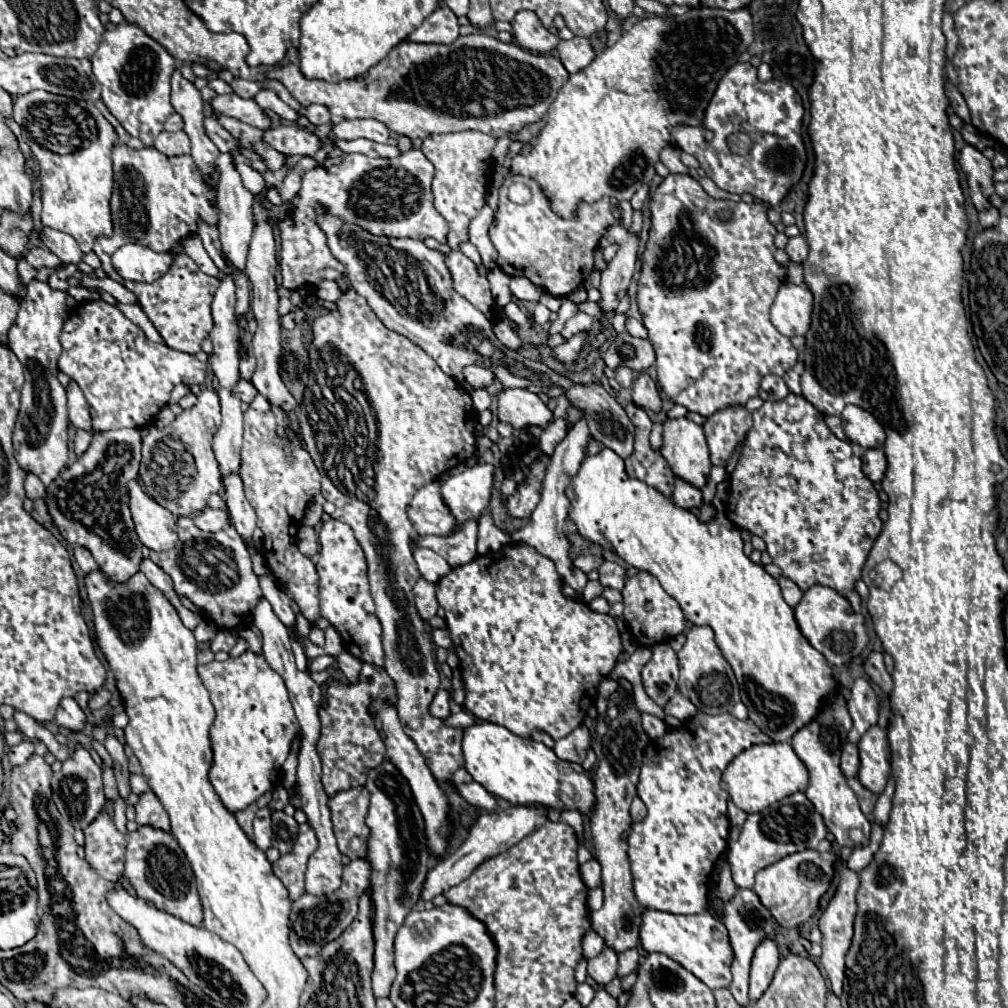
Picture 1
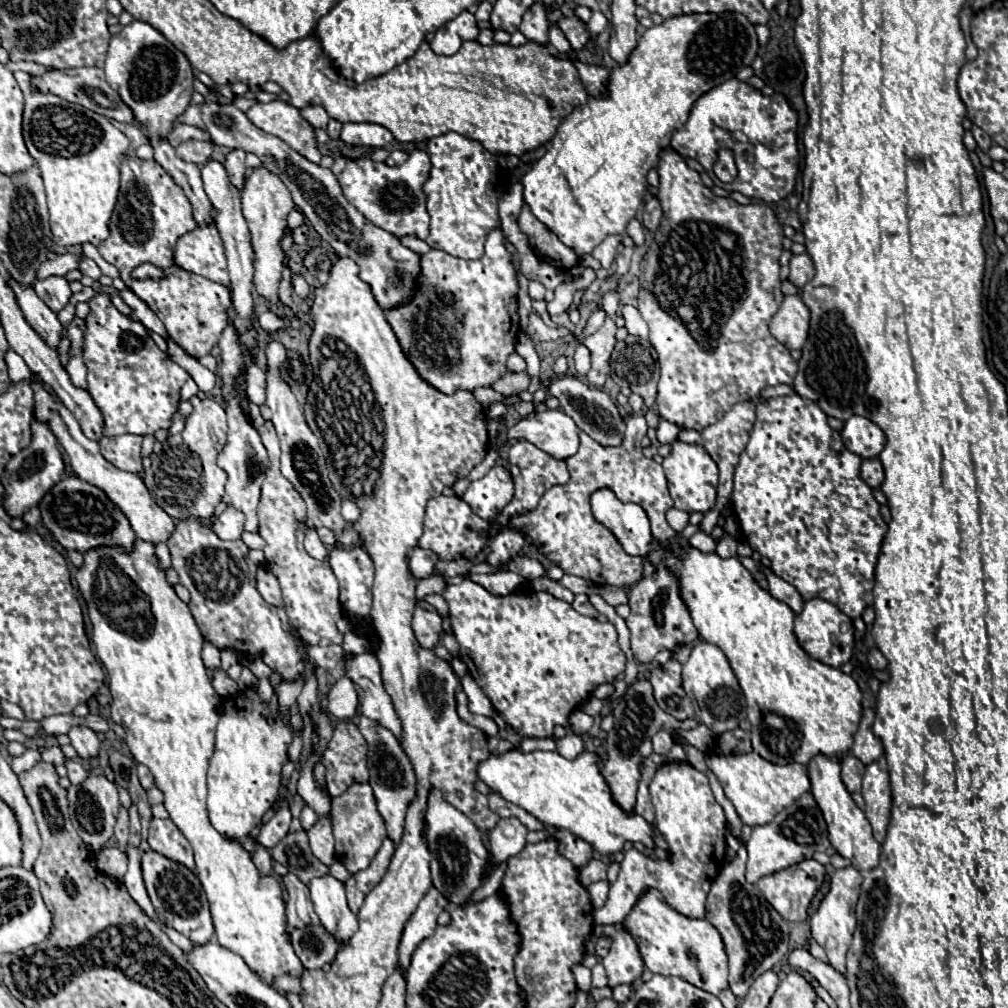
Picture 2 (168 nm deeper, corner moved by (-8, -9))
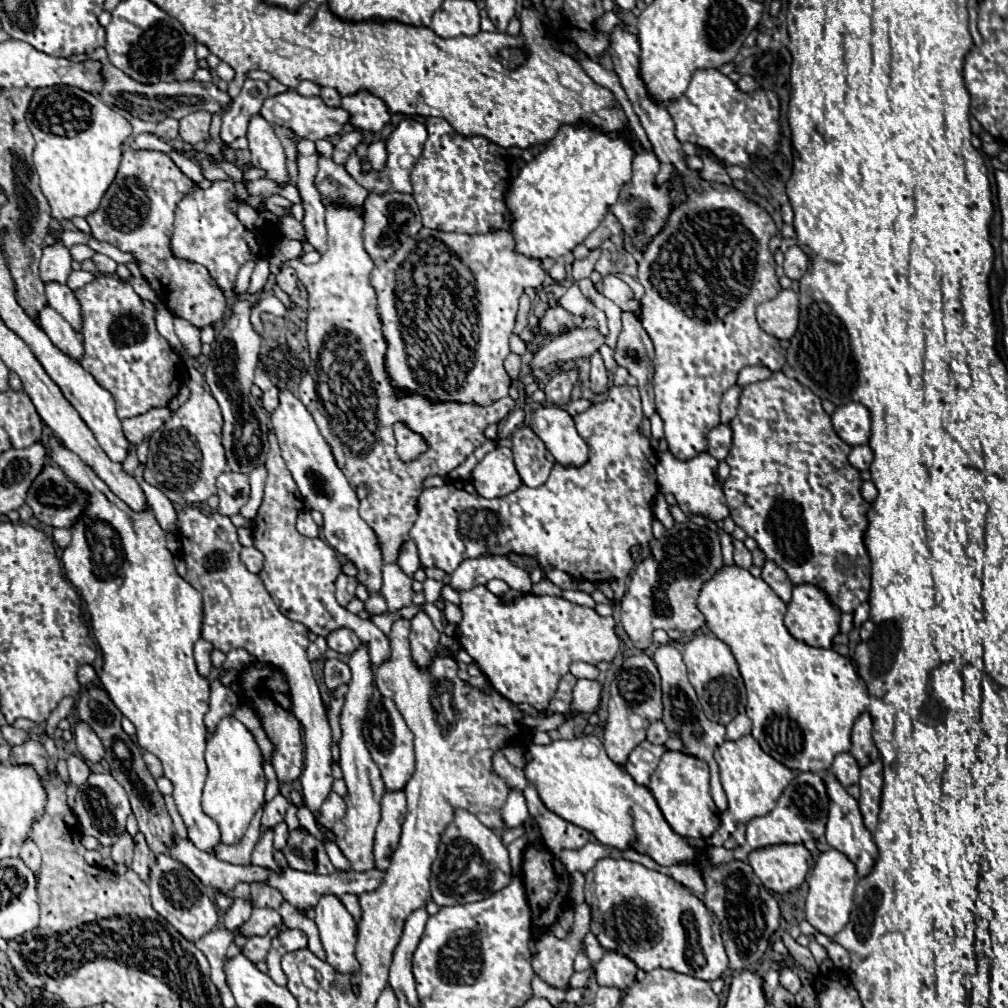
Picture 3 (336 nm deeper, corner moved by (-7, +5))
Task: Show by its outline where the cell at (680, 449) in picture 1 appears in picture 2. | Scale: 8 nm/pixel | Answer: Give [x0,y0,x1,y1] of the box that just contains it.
[662,442,718,514]

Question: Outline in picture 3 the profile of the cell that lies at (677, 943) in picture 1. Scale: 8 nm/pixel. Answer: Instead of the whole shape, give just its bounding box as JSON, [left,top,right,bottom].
[585,858,727,982]

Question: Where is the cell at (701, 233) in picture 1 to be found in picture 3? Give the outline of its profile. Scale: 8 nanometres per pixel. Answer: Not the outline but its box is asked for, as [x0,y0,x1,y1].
[609,24,785,460]

